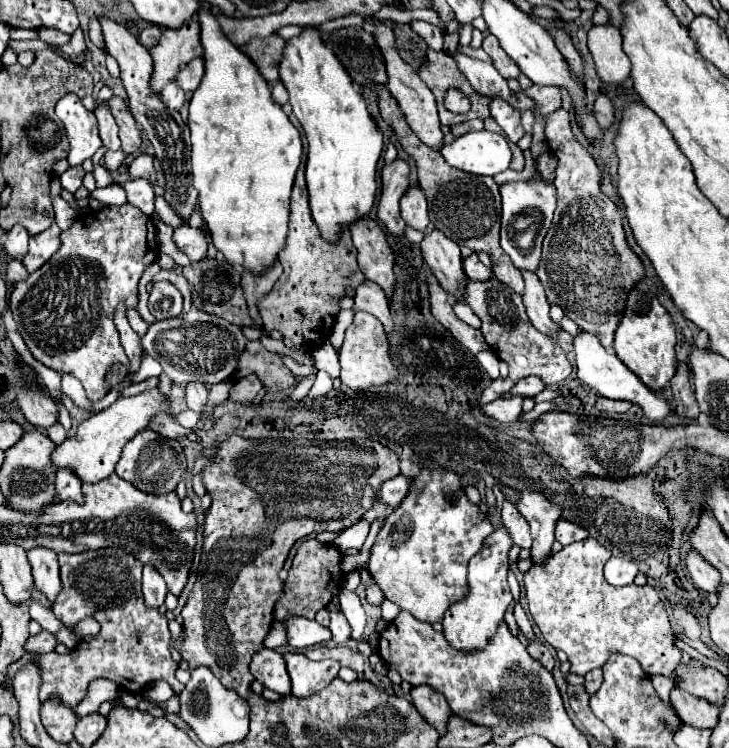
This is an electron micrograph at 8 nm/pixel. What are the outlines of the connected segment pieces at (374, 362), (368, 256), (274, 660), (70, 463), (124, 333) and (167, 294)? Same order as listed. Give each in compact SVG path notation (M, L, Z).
M363 311L355 313L353 325L345 333L345 343L339 353L339 361L341 361L339 379L343 381L343 385L351 387L353 391L363 391L373 385L387 385L387 383L397 381L399 377L399 371L393 365L391 355L389 355L389 341L383 331L383 325L371 313L363 313Z
M363 217L363 221L351 225L351 237L353 245L359 251L357 259L361 273L365 275L365 279L377 283L385 291L387 299L391 299L397 281L393 273L395 255L387 243L383 227L371 217Z
M261 649L259 653L255 653L251 661L251 673L267 689L273 689L281 695L291 693L285 659L275 649Z
M151 389L151 391L143 391L139 395L133 395L133 397L117 399L105 411L99 411L93 417L79 423L75 435L67 437L55 449L53 463L59 469L61 467L71 467L83 483L97 483L101 479L107 479L115 471L115 465L121 457L121 451L123 451L125 443L129 439L133 439L135 433L145 429L151 423L153 417L157 417L159 413L167 413L171 409L169 403L171 403L171 399L165 393L161 393L159 389Z
M117 309L115 313L115 325L121 333L121 345L125 353L127 353L127 359L131 363L131 373L129 375L135 375L139 371L139 363L141 363L141 355L143 355L143 347L141 347L141 339L139 335L131 329L127 317L125 317L125 309Z
M169 281L153 283L153 289L149 293L149 311L157 321L177 317L183 307L183 297L179 289Z

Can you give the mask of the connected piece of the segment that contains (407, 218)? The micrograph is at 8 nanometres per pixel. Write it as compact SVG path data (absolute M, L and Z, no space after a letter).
M411 187L405 197L401 199L401 217L407 227L425 231L429 227L429 213L427 213L427 199L421 187Z

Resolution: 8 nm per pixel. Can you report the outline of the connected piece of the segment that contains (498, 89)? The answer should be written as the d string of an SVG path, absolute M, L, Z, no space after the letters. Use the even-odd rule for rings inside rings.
M455 53L457 57L457 65L463 71L463 75L469 79L469 83L473 85L473 89L479 95L485 97L505 97L507 101L511 101L511 105L515 105L519 111L523 109L531 109L533 111L533 103L529 97L525 95L515 95L511 93L507 81L499 75L499 71L487 63L487 61L479 61L479 59L471 59L463 53Z

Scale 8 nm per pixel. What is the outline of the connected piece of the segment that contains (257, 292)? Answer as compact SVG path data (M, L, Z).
M277 263L273 269L269 269L269 273L265 273L265 277L249 277L249 273L243 273L243 277L241 277L241 287L243 287L245 299L247 299L249 315L251 315L253 323L259 325L259 327L263 327L263 321L259 317L257 303L261 301L261 297L265 293L271 291L271 287L275 285L275 281L277 281L279 275L281 275L281 265Z

